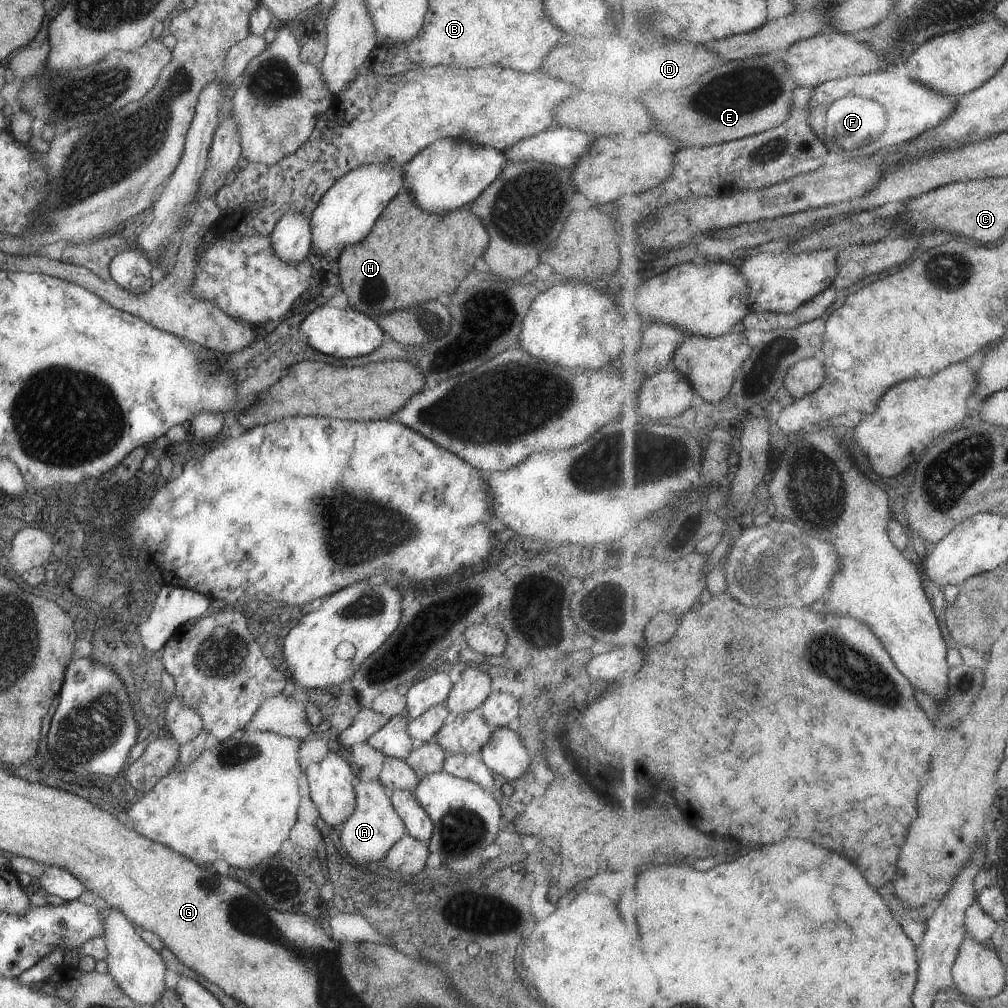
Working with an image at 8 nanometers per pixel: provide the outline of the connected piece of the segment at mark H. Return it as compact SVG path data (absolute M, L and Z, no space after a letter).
M409 192L394 196L379 213L367 236L357 244L342 248L335 257L338 264L338 282L341 290L347 295L348 305L355 311L365 313L371 320L387 314L391 308L411 308L423 304L423 300L435 300L439 292L451 292L459 280L467 276L472 269L475 258L481 257L488 245L488 234L470 210L463 207L441 215L419 212Z

